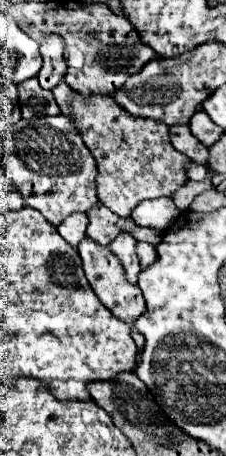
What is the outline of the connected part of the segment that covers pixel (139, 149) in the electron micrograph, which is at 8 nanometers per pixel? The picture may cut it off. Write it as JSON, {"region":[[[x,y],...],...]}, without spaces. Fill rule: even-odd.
{"region":[[[69,85],[53,89],[63,115],[75,121],[87,149],[97,161],[97,197],[119,217],[129,217],[143,200],[169,195],[187,181],[187,157],[169,143],[169,127],[161,121],[135,117],[125,111],[111,95],[79,95]]]}

